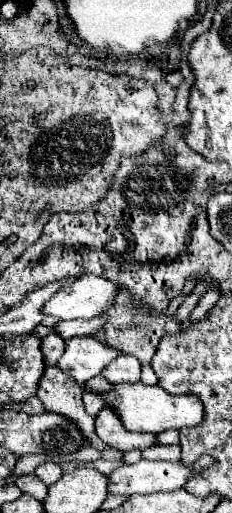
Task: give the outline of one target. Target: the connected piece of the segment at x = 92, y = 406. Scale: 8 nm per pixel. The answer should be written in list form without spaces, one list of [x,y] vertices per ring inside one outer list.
[[[84,391],[84,407],[86,407],[88,415],[94,417],[94,415],[104,407],[102,395],[98,395],[96,391]]]

